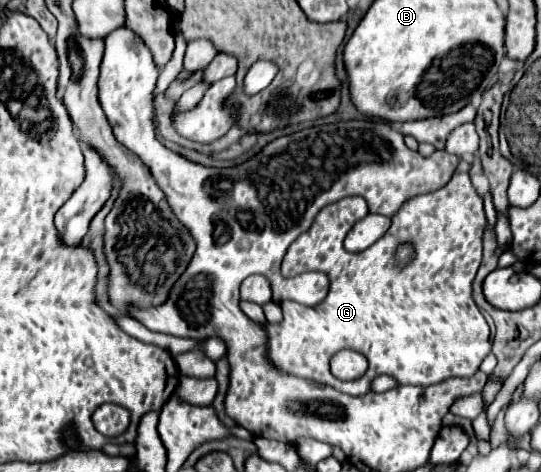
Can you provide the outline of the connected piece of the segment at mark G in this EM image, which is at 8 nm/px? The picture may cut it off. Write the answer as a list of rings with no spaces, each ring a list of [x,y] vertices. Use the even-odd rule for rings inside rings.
[[[457,173],[445,187],[413,197],[391,219],[389,231],[379,241],[375,241],[375,245],[361,253],[349,253],[343,247],[343,239],[347,231],[365,215],[367,203],[363,197],[347,197],[343,201],[331,203],[321,209],[311,229],[297,237],[295,243],[291,243],[281,265],[283,277],[295,277],[305,271],[323,271],[329,275],[331,293],[315,307],[305,307],[295,301],[281,303],[283,321],[265,327],[267,359],[271,359],[271,365],[283,373],[335,387],[347,395],[367,393],[371,379],[377,375],[389,375],[397,379],[399,385],[419,387],[435,385],[449,377],[471,377],[479,369],[481,361],[491,353],[491,341],[489,325],[471,297],[471,281],[481,263],[481,235],[487,219],[483,211],[483,199],[471,185],[469,173]],[[401,241],[411,241],[417,251],[413,263],[409,263],[405,269],[395,265],[395,247]],[[341,349],[353,349],[365,355],[369,367],[361,377],[353,381],[341,381],[333,377],[329,361]]]

